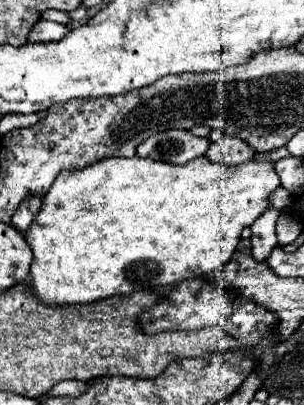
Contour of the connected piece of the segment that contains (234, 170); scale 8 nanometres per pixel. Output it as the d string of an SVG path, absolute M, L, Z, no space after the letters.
M205 155L199 159L193 159L191 163L185 165L173 165L173 163L163 163L163 161L151 161L151 159L141 159L141 157L111 157L111 159L101 159L95 165L89 165L81 171L63 171L59 179L51 185L51 191L47 197L43 197L43 207L39 211L39 217L35 217L35 223L29 227L25 233L25 239L33 251L33 263L31 263L31 279L33 279L33 289L39 299L43 299L49 305L73 305L73 303L93 303L97 299L113 297L113 295L129 295L135 289L155 289L159 285L173 285L183 279L191 277L201 277L211 271L221 269L238 249L241 240L241 232L245 227L250 227L254 221L264 211L271 207L271 193L281 185L279 175L275 171L275 165L271 161L257 161L249 159L247 163L227 167L221 163L211 163Z

